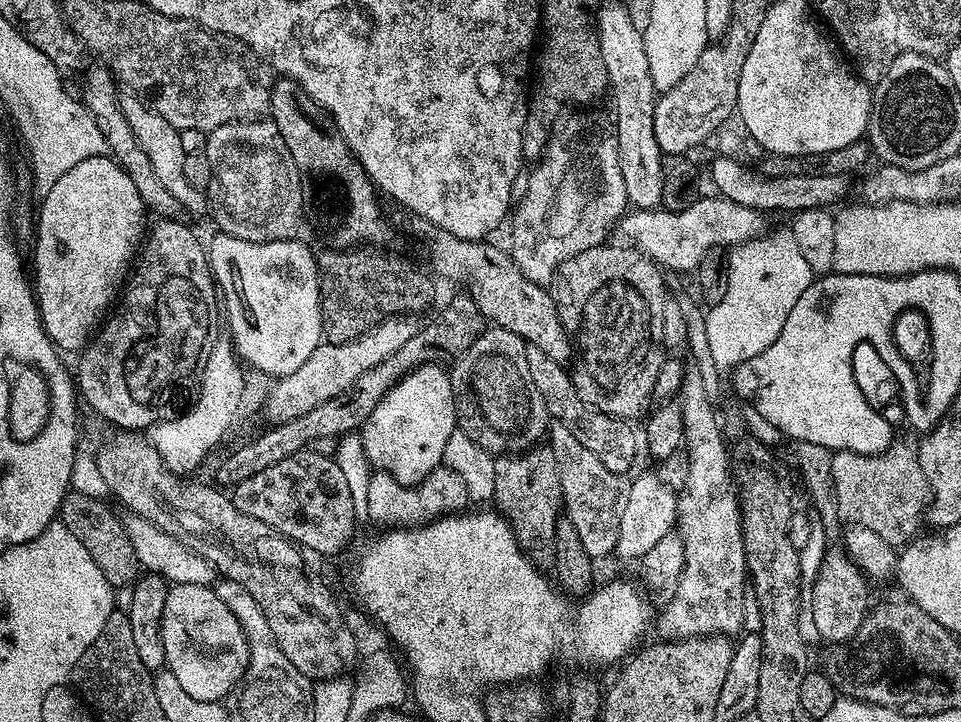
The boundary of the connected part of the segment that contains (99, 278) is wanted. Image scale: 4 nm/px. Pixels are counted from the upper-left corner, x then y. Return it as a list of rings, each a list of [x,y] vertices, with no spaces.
[[[108,154],[78,162],[78,166],[66,170],[66,174],[62,174],[62,178],[58,178],[58,182],[54,182],[54,186],[43,195],[40,217],[36,220],[34,295],[40,309],[40,320],[52,343],[61,353],[76,354],[89,343],[90,337],[109,315],[137,259],[138,249],[146,236],[146,209],[130,174],[126,174],[123,166]]]

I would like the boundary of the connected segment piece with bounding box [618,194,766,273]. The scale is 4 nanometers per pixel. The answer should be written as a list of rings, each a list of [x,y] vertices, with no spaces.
[[[711,194],[705,198],[697,198],[693,204],[686,206],[686,210],[669,212],[663,206],[657,206],[651,210],[628,210],[620,217],[618,227],[622,230],[622,238],[631,247],[640,249],[649,256],[660,268],[669,272],[688,272],[697,269],[702,262],[703,256],[711,247],[720,247],[725,250],[731,249],[737,244],[745,244],[748,240],[756,236],[763,236],[766,232],[764,228],[765,213],[750,206],[738,206],[738,202],[725,200],[719,194]]]

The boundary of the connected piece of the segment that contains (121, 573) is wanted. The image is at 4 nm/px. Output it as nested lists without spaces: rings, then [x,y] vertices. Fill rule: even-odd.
[[[69,491],[60,504],[58,520],[68,527],[70,534],[74,534],[78,542],[82,542],[82,546],[86,546],[86,550],[90,550],[90,558],[98,562],[102,574],[106,574],[106,582],[110,582],[113,589],[120,590],[123,584],[131,585],[137,579],[141,566],[134,554],[134,546],[130,546],[130,538],[126,534],[121,517],[116,517],[104,502],[98,496]]]

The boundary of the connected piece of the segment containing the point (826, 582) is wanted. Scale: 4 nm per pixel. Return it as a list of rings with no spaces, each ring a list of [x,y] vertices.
[[[829,547],[817,565],[812,587],[809,591],[813,631],[828,642],[846,644],[856,636],[858,629],[870,610],[870,582],[859,566],[848,556],[843,547]]]

